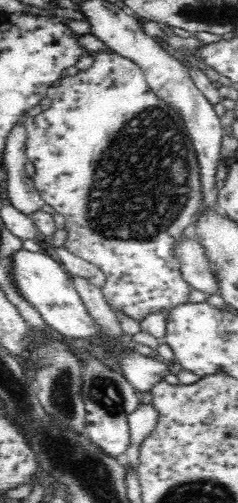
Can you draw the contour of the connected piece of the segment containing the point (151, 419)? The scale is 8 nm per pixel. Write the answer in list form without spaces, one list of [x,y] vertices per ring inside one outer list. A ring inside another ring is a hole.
[[[153,403],[137,405],[137,408],[128,416],[128,425],[130,428],[130,444],[128,450],[123,455],[123,459],[135,470],[139,470],[140,447],[145,438],[155,428],[159,418],[159,411],[155,409]]]

